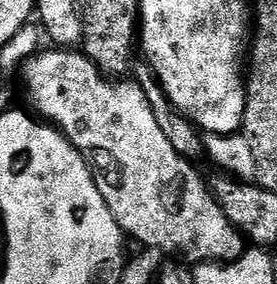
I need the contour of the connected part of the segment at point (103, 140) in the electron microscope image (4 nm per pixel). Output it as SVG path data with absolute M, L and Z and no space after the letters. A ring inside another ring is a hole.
M49 49L31 55L24 63L29 109L39 119L61 130L62 135L84 155L86 165L92 168L96 188L100 196L104 196L123 235L130 237L131 234L136 241L155 246L166 254L187 254L195 258L194 262L198 264L225 263L240 256L244 250L242 235L224 216L208 182L206 184L190 167L193 165L181 158L172 144L168 144L168 136L164 136L164 131L160 129L138 83L133 80L111 80L99 71L92 59L77 49Z

